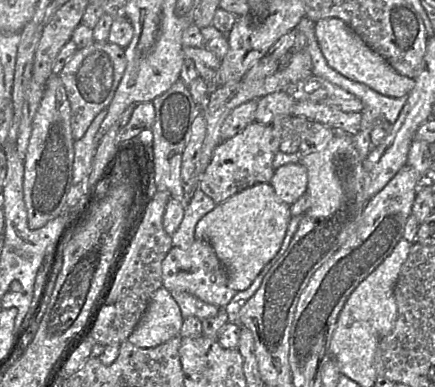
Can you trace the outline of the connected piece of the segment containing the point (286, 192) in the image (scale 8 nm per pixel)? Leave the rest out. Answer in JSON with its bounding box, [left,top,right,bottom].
[269,162,307,206]

